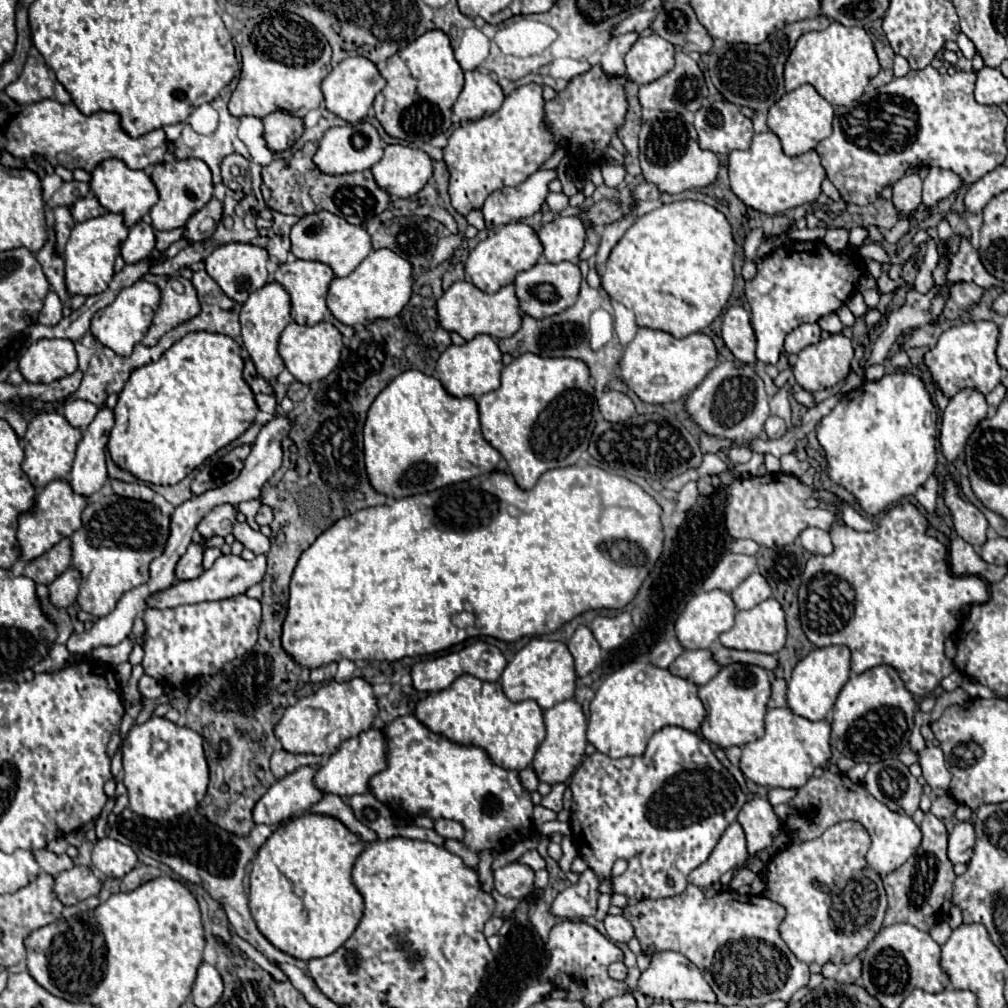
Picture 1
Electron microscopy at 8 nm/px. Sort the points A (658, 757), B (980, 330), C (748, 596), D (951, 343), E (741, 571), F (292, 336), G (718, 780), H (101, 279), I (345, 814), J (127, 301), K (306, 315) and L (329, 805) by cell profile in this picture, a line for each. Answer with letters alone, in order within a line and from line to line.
A G
B D
C
E
F
H
I L
J
K

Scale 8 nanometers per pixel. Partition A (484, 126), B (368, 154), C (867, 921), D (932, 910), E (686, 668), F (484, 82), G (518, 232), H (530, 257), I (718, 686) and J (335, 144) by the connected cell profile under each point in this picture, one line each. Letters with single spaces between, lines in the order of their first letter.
A
B J
C
D
E
F
G H
I

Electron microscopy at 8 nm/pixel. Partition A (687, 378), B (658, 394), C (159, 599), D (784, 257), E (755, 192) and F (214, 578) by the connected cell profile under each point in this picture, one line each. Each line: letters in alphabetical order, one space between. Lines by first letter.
A B
C F
D
E

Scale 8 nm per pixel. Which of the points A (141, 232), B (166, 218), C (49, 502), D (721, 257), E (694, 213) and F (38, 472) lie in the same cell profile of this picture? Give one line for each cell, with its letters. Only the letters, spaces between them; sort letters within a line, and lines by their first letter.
A
B
C
D E
F

